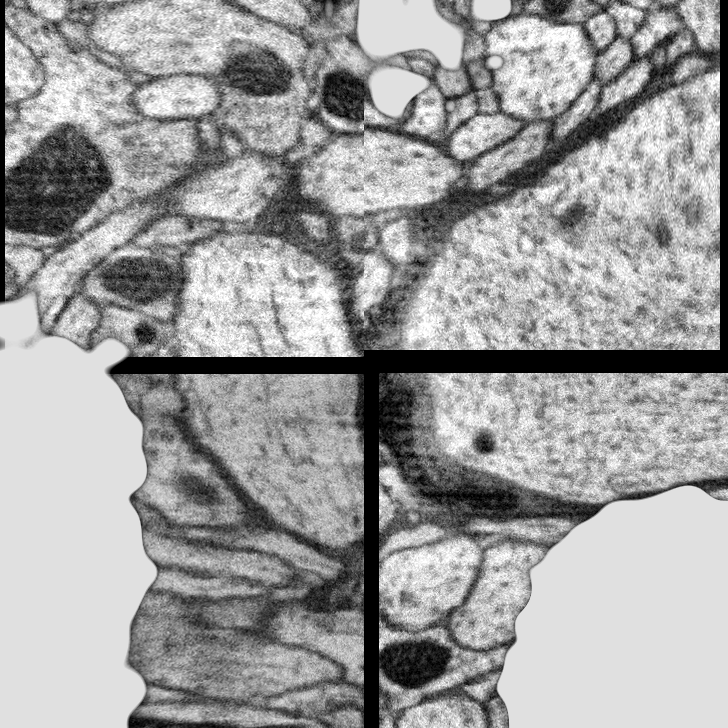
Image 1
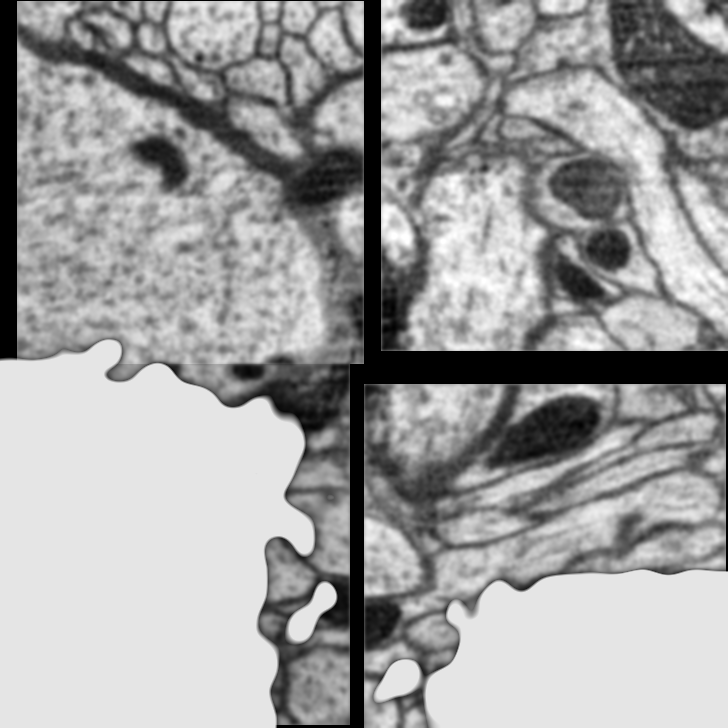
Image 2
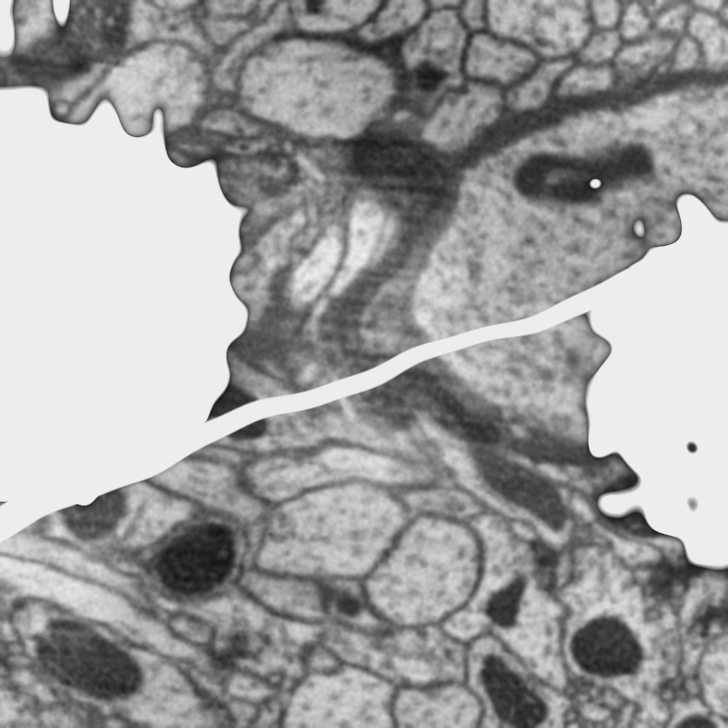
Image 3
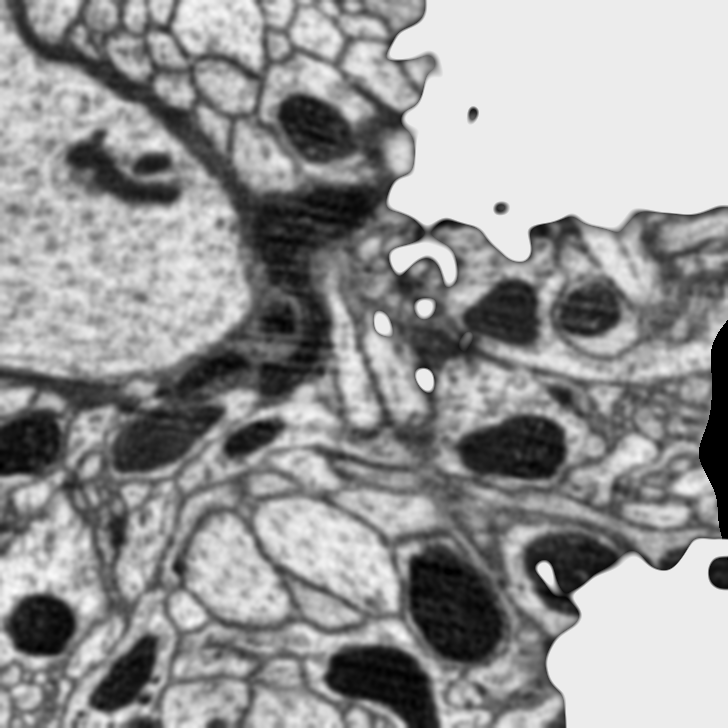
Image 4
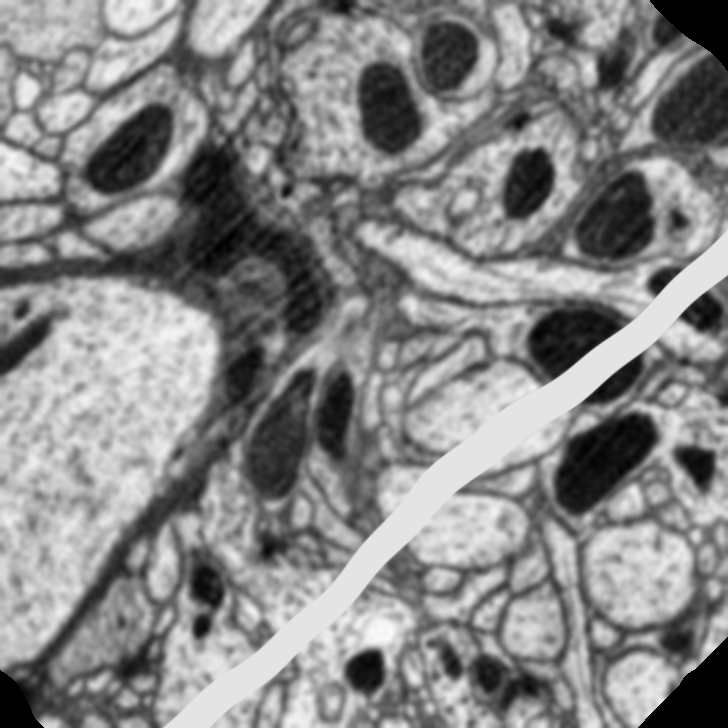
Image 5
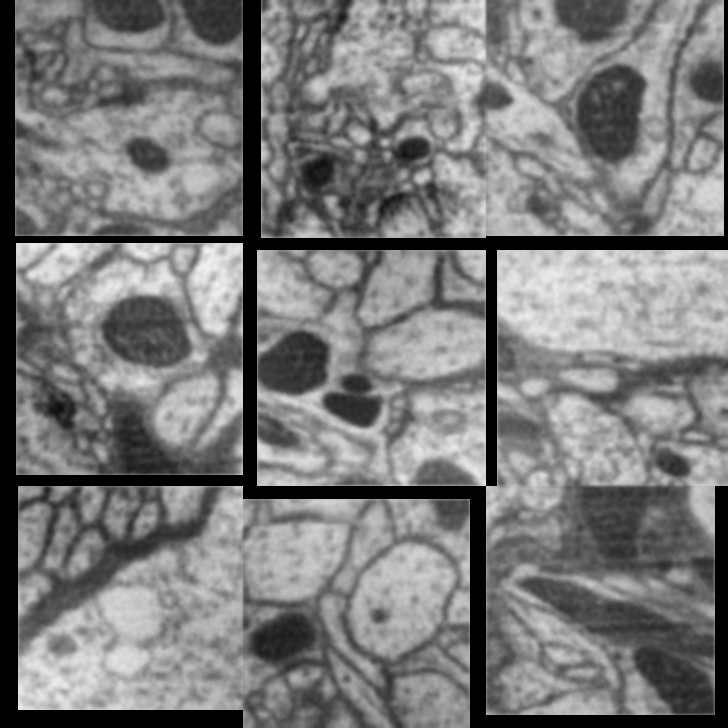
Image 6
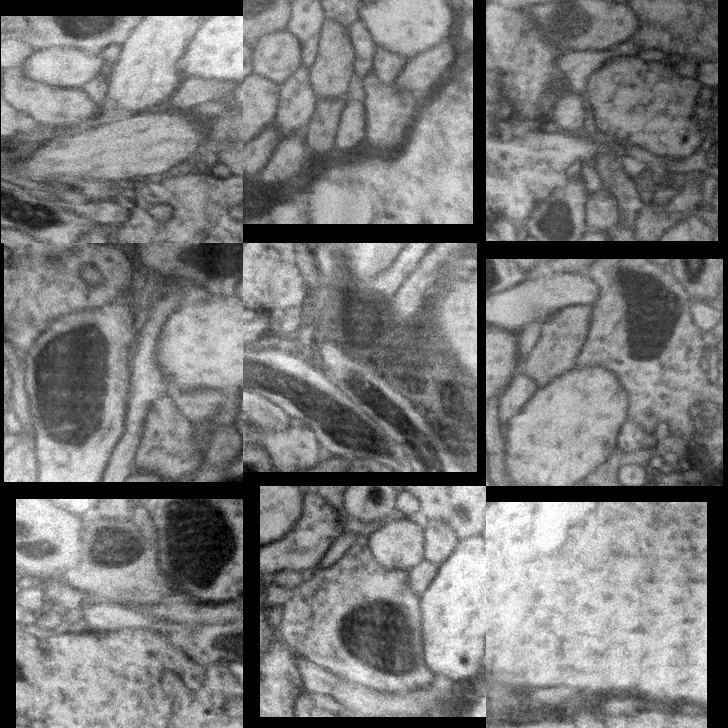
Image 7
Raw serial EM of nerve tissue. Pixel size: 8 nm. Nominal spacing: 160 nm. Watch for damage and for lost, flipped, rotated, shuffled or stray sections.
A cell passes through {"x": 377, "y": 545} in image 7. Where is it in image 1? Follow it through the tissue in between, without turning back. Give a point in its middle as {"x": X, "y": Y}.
{"x": 454, "y": 78}

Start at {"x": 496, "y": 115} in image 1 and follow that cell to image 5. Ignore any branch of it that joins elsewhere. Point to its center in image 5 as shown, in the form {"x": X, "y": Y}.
{"x": 10, "y": 223}

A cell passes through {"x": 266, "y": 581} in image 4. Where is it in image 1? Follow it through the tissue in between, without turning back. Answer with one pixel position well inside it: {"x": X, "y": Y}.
{"x": 523, "y": 580}

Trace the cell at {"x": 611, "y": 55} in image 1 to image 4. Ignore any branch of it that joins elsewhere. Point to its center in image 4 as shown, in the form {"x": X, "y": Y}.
{"x": 162, "y": 50}

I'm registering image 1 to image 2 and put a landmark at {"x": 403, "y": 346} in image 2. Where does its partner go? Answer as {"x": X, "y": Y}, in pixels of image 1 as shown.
{"x": 358, "y": 440}

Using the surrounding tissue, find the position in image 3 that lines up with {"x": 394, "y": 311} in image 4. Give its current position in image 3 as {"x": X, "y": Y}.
{"x": 294, "y": 271}

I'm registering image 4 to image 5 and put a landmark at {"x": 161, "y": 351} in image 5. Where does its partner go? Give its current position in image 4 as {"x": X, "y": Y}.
{"x": 174, "y": 302}

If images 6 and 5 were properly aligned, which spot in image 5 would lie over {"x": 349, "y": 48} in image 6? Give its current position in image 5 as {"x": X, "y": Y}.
{"x": 355, "y": 617}

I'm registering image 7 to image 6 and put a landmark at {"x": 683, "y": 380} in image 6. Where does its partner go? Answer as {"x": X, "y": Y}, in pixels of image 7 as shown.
{"x": 609, "y": 719}

